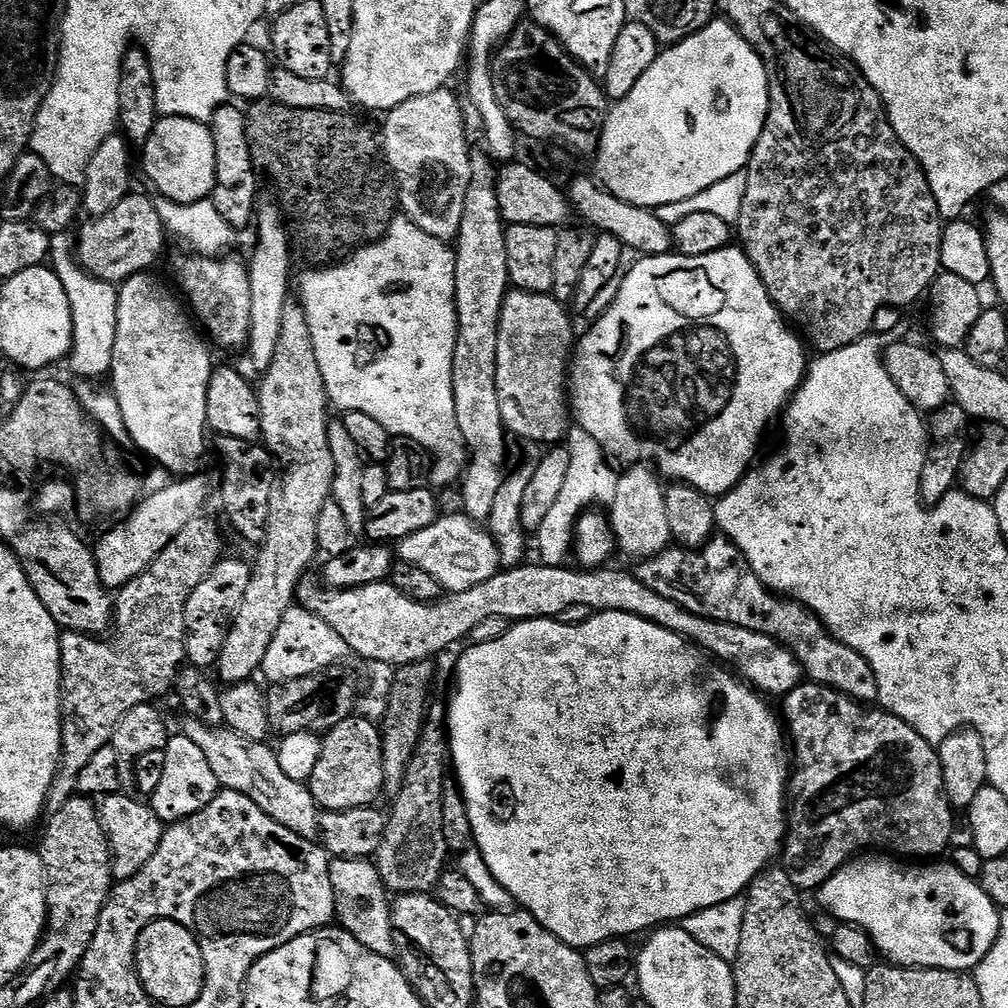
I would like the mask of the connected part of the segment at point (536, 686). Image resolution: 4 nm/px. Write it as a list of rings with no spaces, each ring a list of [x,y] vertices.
[[[597,612],[581,624],[564,624],[558,618],[551,620],[521,620],[513,623],[502,638],[494,638],[494,642],[472,644],[464,652],[464,657],[456,664],[456,693],[452,696],[452,705],[446,708],[446,731],[450,749],[450,764],[454,775],[460,782],[460,789],[466,802],[466,810],[470,810],[470,826],[474,847],[482,854],[486,866],[490,866],[490,874],[506,886],[513,901],[523,911],[529,912],[533,918],[550,934],[554,934],[562,942],[572,948],[583,950],[598,942],[615,940],[617,938],[632,938],[635,932],[647,933],[657,926],[668,926],[673,922],[682,922],[690,914],[706,910],[710,906],[718,906],[727,900],[735,900],[741,894],[747,893],[749,884],[755,876],[760,875],[772,860],[781,855],[782,845],[786,839],[786,793],[790,783],[790,752],[787,747],[780,748],[782,740],[782,724],[772,713],[772,708],[761,693],[744,683],[739,676],[733,674],[725,665],[712,659],[708,653],[683,640],[678,634],[658,626],[654,622],[646,622],[646,618],[638,618],[625,612]]]

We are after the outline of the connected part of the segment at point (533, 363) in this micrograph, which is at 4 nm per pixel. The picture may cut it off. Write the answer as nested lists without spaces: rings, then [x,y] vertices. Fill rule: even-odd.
[[[519,290],[509,291],[508,297],[504,300],[502,306],[502,314],[498,322],[498,374],[496,381],[498,382],[498,407],[502,410],[502,418],[504,419],[505,429],[509,433],[512,432],[516,436],[521,436],[524,440],[533,440],[536,444],[548,444],[544,446],[556,446],[561,443],[560,440],[564,436],[564,431],[568,428],[568,420],[570,424],[570,361],[574,355],[574,336],[572,340],[572,320],[568,317],[569,309],[565,305],[557,302],[551,294],[534,294],[533,292],[521,292]]]

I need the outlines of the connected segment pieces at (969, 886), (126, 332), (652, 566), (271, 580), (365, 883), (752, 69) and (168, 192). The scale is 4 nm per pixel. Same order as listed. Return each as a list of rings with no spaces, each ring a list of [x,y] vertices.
[[[888,854],[857,855],[855,858],[849,860],[848,863],[841,866],[818,889],[821,904],[819,907],[832,915],[841,924],[853,924],[856,928],[866,930],[866,934],[874,942],[877,953],[889,964],[894,964],[901,968],[941,968],[942,970],[950,970],[951,972],[971,973],[982,962],[982,958],[986,958],[986,954],[990,954],[990,950],[1000,933],[1000,917],[1002,912],[1001,909],[996,907],[994,901],[982,891],[975,879],[967,877],[966,874],[960,872],[952,862],[946,862],[946,864],[940,863],[944,862],[901,862],[899,859],[893,858]]]
[[[152,274],[132,276],[119,285],[116,293],[118,330],[114,338],[110,388],[122,410],[128,440],[136,443],[150,459],[157,460],[166,471],[173,472],[173,477],[183,478],[193,475],[199,469],[196,467],[204,456],[204,432],[209,431],[206,418],[206,390],[210,386],[214,361],[208,353],[209,345],[205,337],[190,319],[177,293],[169,288],[162,281],[155,280]]]
[[[713,536],[699,550],[669,546],[659,556],[641,559],[635,566],[634,575],[644,585],[662,594],[662,598],[670,598],[670,602],[678,602],[690,614],[730,622],[730,626],[746,626],[746,630],[758,630],[758,634],[774,638],[795,654],[811,683],[825,684],[865,706],[879,701],[878,678],[870,670],[870,662],[858,650],[850,650],[830,635],[807,606],[767,588],[746,562],[742,550],[727,536]]]
[[[289,302],[286,310],[282,310],[282,334],[278,334],[274,362],[270,362],[261,380],[264,381],[258,384],[260,435],[282,469],[282,483],[270,502],[266,538],[258,548],[260,557],[252,564],[250,587],[226,634],[226,646],[222,646],[218,671],[225,685],[252,680],[260,672],[282,614],[294,607],[300,582],[309,575],[308,567],[318,556],[318,514],[322,514],[322,506],[326,506],[332,495],[334,454],[330,452],[328,437],[330,401],[318,366],[318,354],[314,354],[314,338],[310,338],[310,322],[306,322],[303,303]]]
[[[341,856],[329,863],[330,886],[336,903],[335,919],[339,927],[350,933],[366,950],[389,958],[396,956],[396,943],[392,929],[392,904],[390,893],[384,887],[382,874],[371,859],[355,860]]]
[[[713,18],[706,27],[695,32],[690,38],[665,47],[656,57],[654,66],[650,66],[650,70],[646,70],[646,74],[642,74],[642,78],[636,83],[634,90],[630,90],[630,94],[626,94],[626,98],[617,100],[611,105],[608,120],[600,130],[598,147],[594,152],[597,172],[595,175],[598,177],[599,183],[609,192],[634,206],[655,210],[662,206],[670,206],[670,202],[686,202],[686,198],[694,198],[694,194],[702,194],[702,190],[710,190],[710,186],[714,186],[714,182],[722,182],[722,178],[730,178],[730,174],[747,169],[748,159],[751,158],[754,146],[762,134],[767,117],[768,75],[764,69],[762,58],[742,39],[733,24],[723,18]]]
[[[160,116],[142,152],[144,172],[159,195],[179,204],[193,204],[211,197],[216,185],[216,159],[212,130],[205,121]]]

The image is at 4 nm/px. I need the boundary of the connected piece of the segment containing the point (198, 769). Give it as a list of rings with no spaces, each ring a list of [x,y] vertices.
[[[183,734],[173,735],[164,752],[166,764],[163,767],[162,779],[158,788],[150,795],[150,803],[154,814],[158,814],[158,818],[167,826],[206,810],[206,806],[214,802],[217,792],[221,791],[221,786],[214,778],[214,770],[210,770],[210,762],[206,762],[206,754],[202,754],[202,749],[194,746],[190,738]]]

